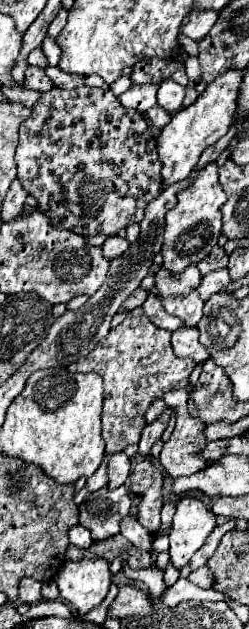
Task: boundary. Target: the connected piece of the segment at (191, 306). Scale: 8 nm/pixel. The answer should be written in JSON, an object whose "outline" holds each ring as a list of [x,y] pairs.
{"outline":[[[192,291],[186,297],[160,297],[160,301],[170,315],[180,317],[190,327],[196,327],[198,321],[202,319],[202,305],[204,303],[196,291]]]}

